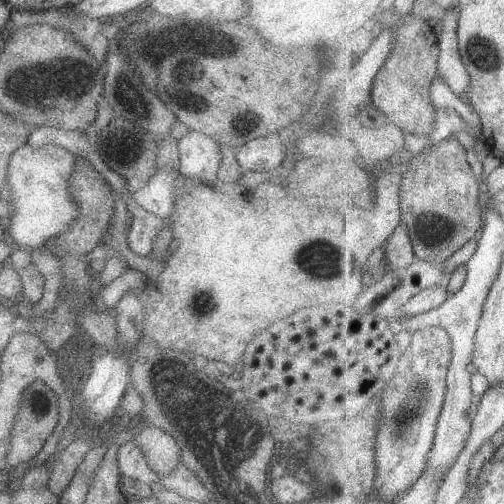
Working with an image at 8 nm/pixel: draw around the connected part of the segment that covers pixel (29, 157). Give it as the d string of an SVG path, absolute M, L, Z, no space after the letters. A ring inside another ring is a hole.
M25 143L11 153L7 163L7 184L13 196L15 214L6 224L14 248L29 252L40 250L46 240L63 234L73 220L77 220L77 204L69 194L74 164L72 153L57 145L31 148Z

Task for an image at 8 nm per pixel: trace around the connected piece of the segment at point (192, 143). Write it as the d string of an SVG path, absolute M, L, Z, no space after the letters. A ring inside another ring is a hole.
M190 130L177 139L179 173L208 185L215 182L221 164L219 145L211 137L197 130Z

